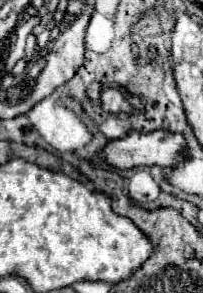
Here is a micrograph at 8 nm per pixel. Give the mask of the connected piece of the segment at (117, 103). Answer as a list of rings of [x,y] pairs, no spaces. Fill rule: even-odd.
[[[105,89],[105,91],[103,91],[101,105],[103,105],[103,109],[105,109],[107,113],[121,113],[121,111],[131,113],[131,111],[133,111],[133,107],[131,107],[131,105],[123,99],[123,95],[121,95],[119,91],[115,91],[115,89]]]

